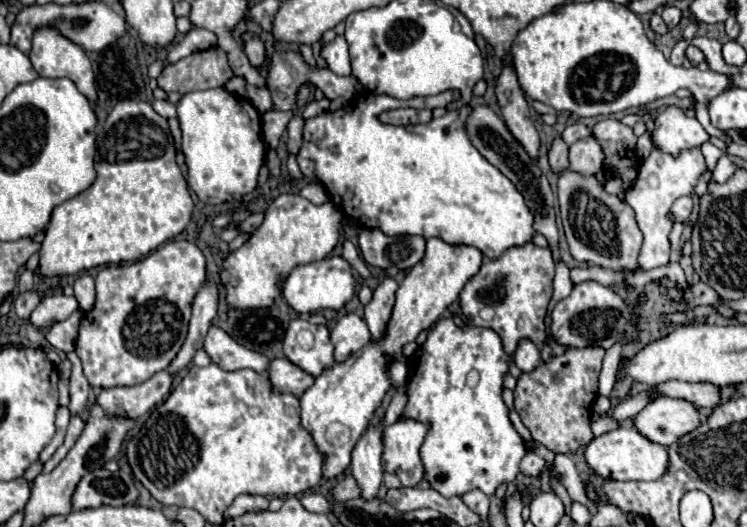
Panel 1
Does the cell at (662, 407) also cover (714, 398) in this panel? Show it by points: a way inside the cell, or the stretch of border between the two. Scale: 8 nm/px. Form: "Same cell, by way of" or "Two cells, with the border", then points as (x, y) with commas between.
Two cells, with the border (657, 396), (686, 399), (686, 401), (694, 403), (694, 405), (696, 405), (696, 407), (699, 408)

